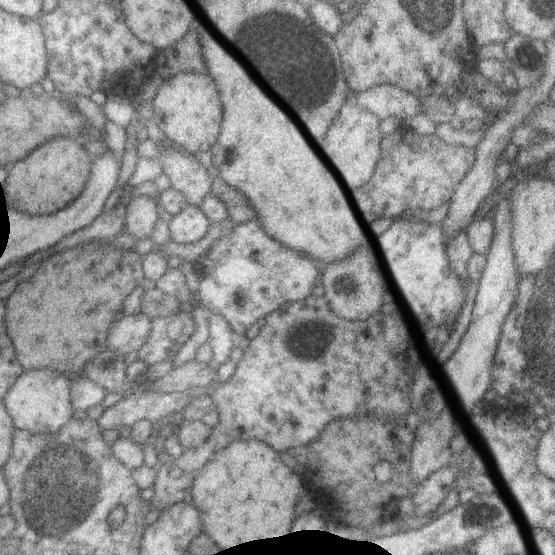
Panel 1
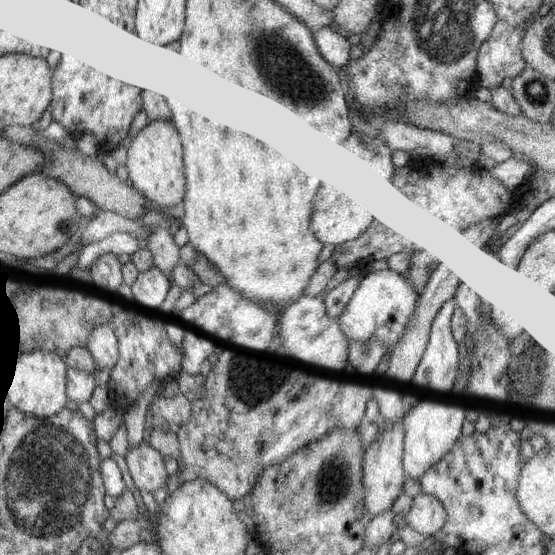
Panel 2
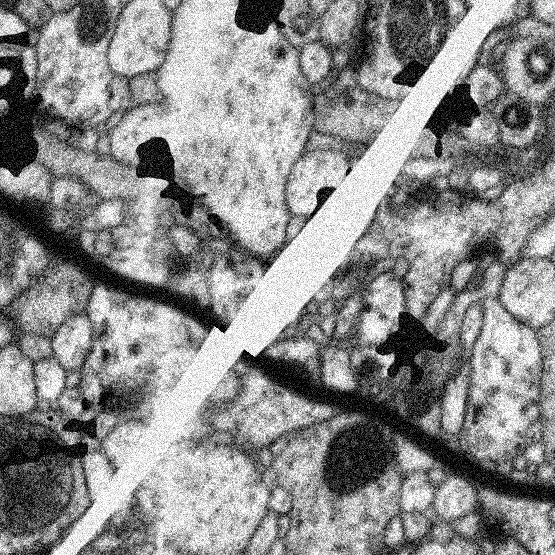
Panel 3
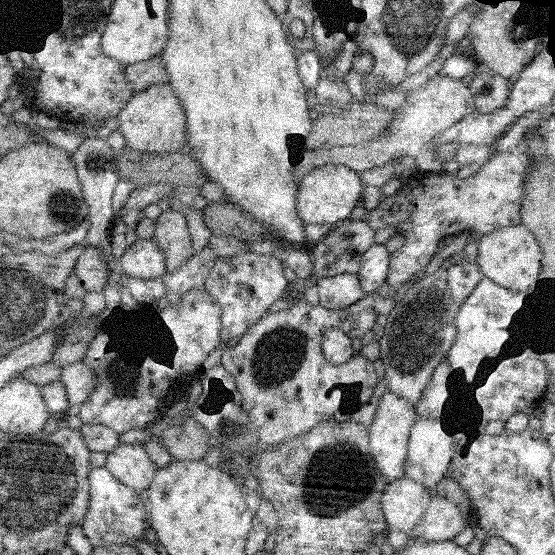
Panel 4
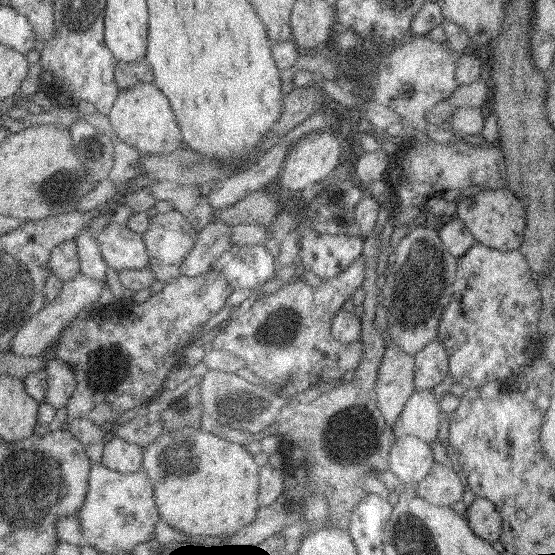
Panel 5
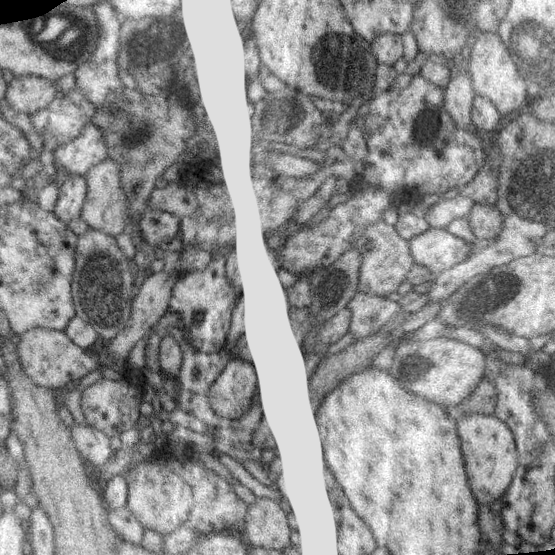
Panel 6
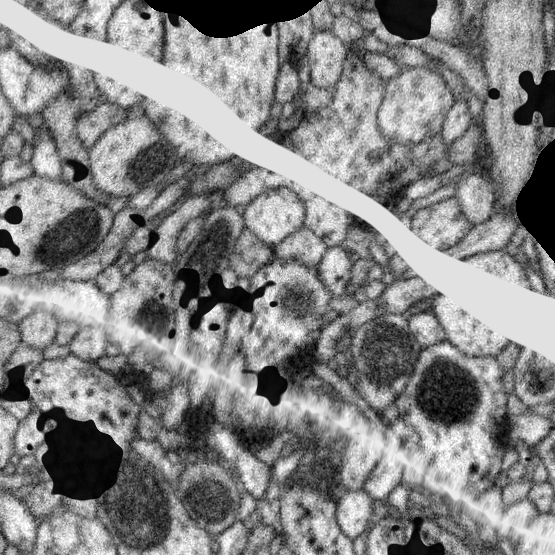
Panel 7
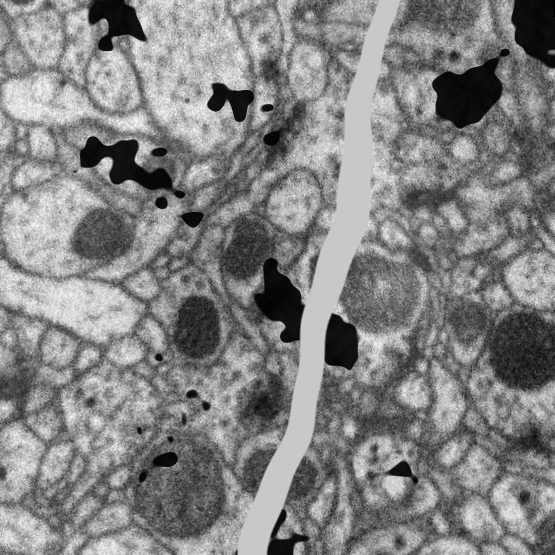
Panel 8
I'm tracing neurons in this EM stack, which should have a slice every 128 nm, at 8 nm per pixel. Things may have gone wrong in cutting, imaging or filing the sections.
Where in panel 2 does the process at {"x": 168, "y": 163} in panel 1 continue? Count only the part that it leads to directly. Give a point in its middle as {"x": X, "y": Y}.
{"x": 166, "y": 254}

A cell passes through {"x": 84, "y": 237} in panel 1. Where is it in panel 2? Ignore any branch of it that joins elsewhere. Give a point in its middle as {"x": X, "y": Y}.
{"x": 127, "y": 243}

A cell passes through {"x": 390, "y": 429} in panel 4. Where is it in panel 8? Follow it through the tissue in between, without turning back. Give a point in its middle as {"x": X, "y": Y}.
{"x": 450, "y": 402}

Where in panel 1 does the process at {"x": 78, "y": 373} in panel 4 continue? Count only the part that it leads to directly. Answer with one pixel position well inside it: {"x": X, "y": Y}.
{"x": 128, "y": 335}

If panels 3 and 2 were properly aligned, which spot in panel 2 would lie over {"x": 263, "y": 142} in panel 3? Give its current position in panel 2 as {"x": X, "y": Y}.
{"x": 275, "y": 179}

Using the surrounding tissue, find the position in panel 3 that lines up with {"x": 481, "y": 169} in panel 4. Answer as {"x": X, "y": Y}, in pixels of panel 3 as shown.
{"x": 504, "y": 197}

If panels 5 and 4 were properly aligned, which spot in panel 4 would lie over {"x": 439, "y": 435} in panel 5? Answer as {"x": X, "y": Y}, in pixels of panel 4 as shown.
{"x": 449, "y": 475}

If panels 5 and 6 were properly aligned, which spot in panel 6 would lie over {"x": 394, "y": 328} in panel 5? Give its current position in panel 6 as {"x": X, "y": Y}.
{"x": 121, "y": 239}

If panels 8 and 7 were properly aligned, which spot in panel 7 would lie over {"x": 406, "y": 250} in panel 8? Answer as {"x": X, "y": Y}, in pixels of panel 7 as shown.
{"x": 343, "y": 270}

